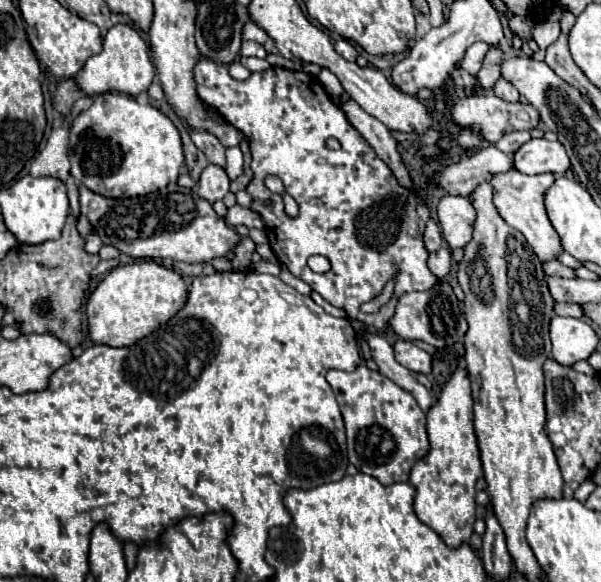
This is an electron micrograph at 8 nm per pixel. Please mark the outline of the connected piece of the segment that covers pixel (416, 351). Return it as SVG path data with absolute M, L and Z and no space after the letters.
M400 340L394 344L394 354L396 360L406 366L408 370L414 370L418 374L430 374L432 372L432 356L424 350L420 350L418 346L414 346L412 342Z

